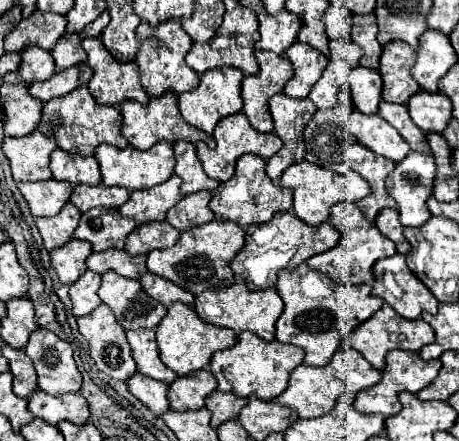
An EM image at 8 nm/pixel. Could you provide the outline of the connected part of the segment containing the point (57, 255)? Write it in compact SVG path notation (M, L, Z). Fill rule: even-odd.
M71 239L67 245L51 251L51 267L55 269L61 283L71 285L79 275L87 271L87 257L93 253L91 245L81 239Z

